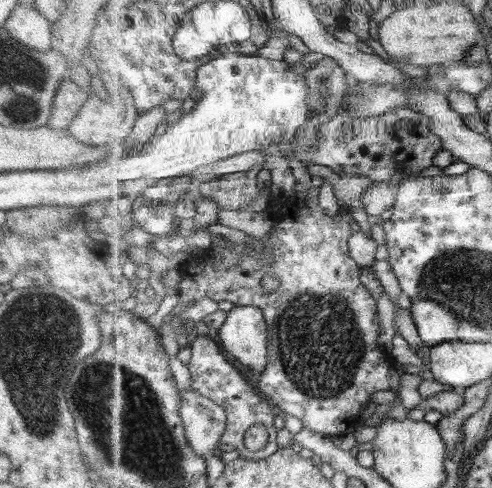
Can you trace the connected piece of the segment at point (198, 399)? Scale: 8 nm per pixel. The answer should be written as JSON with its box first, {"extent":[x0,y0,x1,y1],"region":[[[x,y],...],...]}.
{"extent":[181,385,229,459],"region":[[[193,385],[189,391],[184,391],[183,394],[181,415],[187,428],[188,440],[198,453],[198,456],[209,459],[211,456],[219,453],[220,441],[228,428],[229,414],[224,406],[200,394]]]}

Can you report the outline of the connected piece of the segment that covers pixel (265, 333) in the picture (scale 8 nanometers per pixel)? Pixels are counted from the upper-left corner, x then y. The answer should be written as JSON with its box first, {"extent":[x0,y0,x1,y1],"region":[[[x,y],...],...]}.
{"extent":[219,305,269,374],"region":[[[236,305],[229,313],[226,324],[219,330],[223,346],[246,366],[250,366],[254,374],[262,374],[269,363],[269,322],[263,308],[258,305]]]}

